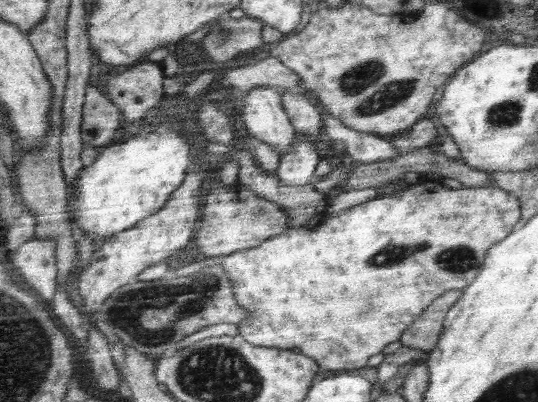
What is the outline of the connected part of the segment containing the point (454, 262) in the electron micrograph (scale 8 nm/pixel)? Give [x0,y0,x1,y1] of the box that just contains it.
[168,180,521,371]

